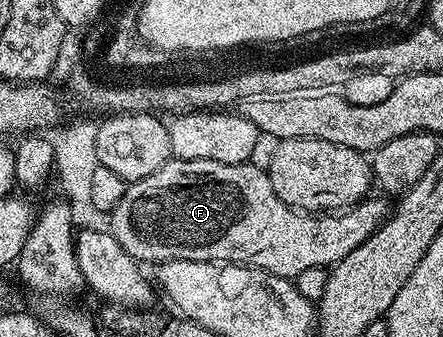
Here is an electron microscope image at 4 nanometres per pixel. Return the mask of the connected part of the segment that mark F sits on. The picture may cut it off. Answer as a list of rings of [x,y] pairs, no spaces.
[[[170,158],[169,162],[163,164],[151,177],[138,179],[126,186],[119,205],[115,205],[115,209],[111,213],[111,225],[108,230],[113,232],[113,236],[117,238],[119,245],[123,245],[123,249],[127,249],[127,253],[131,258],[145,265],[148,265],[148,263],[153,263],[152,265],[163,264],[168,259],[186,259],[187,261],[203,261],[204,263],[240,263],[243,267],[258,267],[264,271],[271,272],[272,275],[296,280],[297,275],[303,273],[303,269],[332,268],[334,263],[343,261],[343,257],[347,257],[347,253],[351,253],[351,249],[363,245],[363,241],[367,241],[367,237],[371,237],[382,227],[391,214],[391,203],[388,203],[385,199],[373,198],[366,197],[360,203],[355,203],[352,207],[342,209],[336,213],[306,213],[300,209],[287,206],[277,196],[269,180],[269,172],[266,168],[256,167],[250,162],[227,165],[219,161],[203,161],[202,159],[187,161],[186,159]]]

